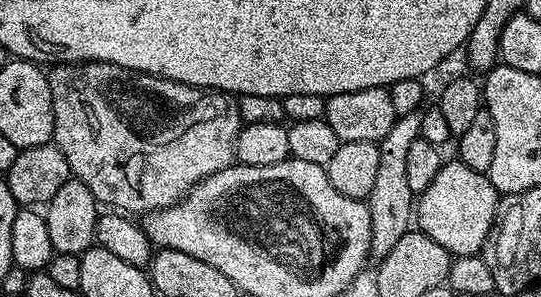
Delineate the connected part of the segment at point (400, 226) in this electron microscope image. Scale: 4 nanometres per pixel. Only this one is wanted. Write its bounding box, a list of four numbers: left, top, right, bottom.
[368,112,422,262]

